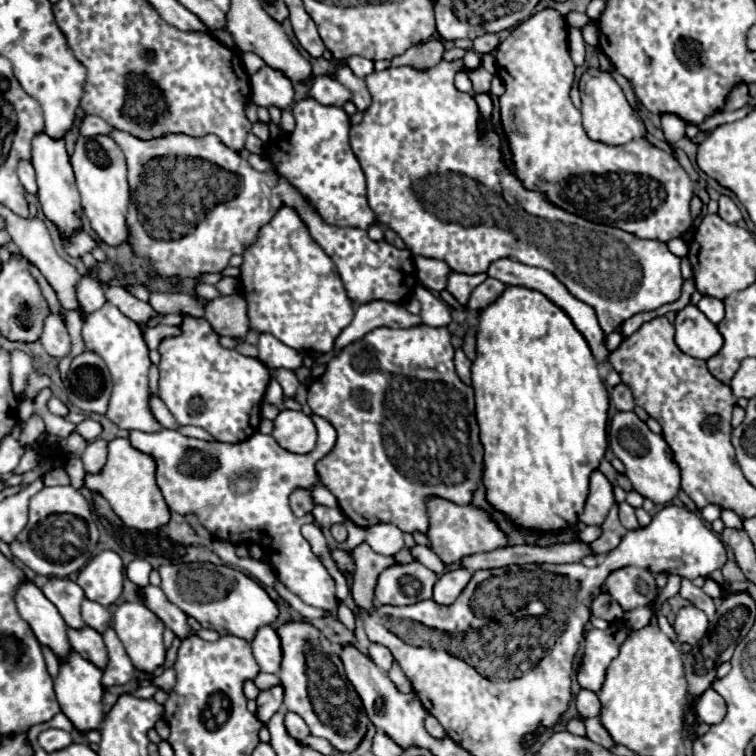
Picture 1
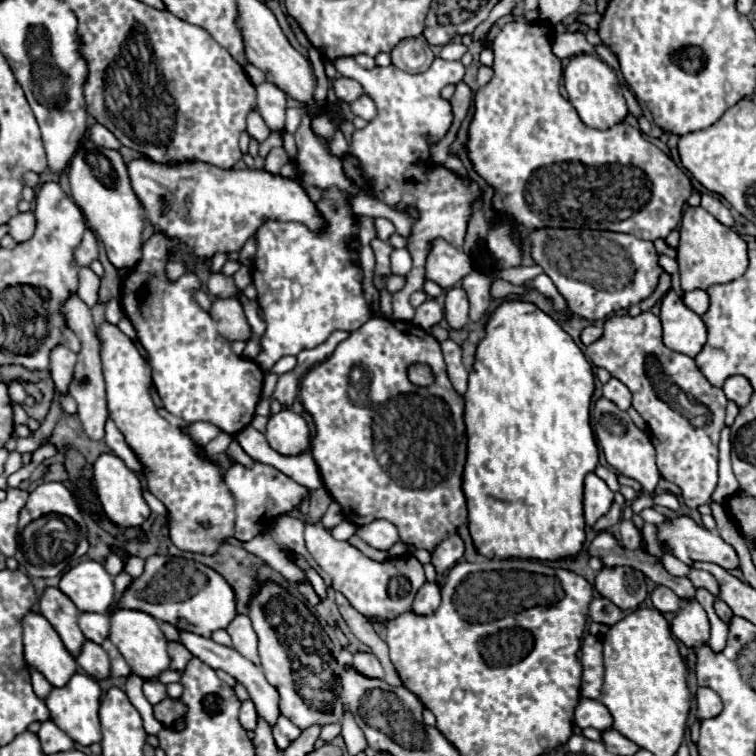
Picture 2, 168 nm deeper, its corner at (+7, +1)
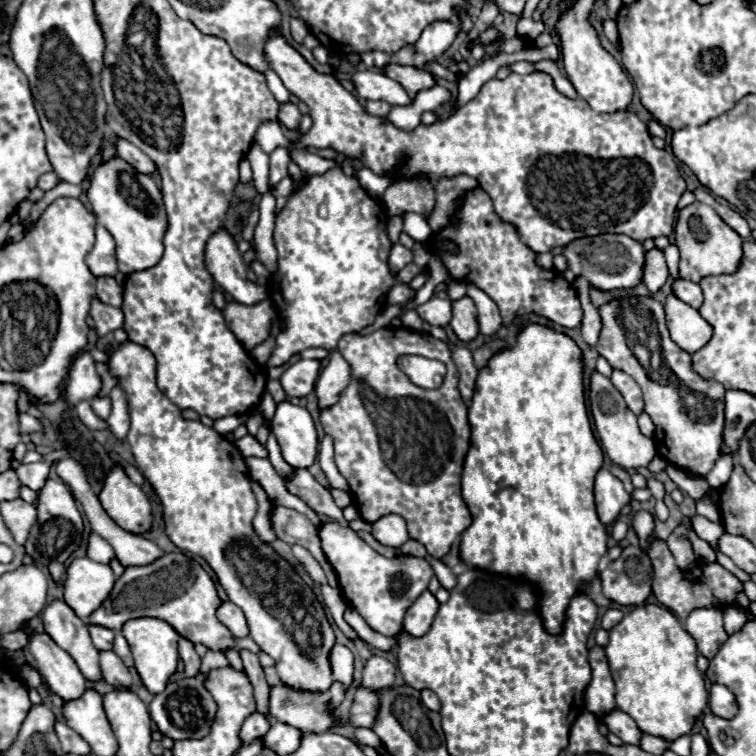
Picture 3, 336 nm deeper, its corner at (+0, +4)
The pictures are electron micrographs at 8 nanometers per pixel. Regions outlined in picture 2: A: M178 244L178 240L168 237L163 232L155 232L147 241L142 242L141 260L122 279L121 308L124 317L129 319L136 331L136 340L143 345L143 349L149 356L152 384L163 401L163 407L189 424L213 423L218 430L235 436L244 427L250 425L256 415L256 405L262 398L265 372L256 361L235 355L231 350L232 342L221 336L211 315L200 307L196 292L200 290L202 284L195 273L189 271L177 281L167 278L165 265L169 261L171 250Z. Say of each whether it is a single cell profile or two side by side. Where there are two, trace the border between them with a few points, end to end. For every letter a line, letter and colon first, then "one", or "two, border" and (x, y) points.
A: one

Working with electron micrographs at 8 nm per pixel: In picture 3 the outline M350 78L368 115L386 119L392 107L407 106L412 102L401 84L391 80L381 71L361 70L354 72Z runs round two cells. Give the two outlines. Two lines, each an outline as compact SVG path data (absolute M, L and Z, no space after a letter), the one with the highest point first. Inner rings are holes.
M373 69L354 72L350 76L356 95L360 101L384 101L394 106L407 106L412 101L401 84L391 80L381 71Z
M367 100L363 102L363 104L365 112L368 113L368 115L383 117L385 119L388 118L390 109L392 109L392 105L384 101Z

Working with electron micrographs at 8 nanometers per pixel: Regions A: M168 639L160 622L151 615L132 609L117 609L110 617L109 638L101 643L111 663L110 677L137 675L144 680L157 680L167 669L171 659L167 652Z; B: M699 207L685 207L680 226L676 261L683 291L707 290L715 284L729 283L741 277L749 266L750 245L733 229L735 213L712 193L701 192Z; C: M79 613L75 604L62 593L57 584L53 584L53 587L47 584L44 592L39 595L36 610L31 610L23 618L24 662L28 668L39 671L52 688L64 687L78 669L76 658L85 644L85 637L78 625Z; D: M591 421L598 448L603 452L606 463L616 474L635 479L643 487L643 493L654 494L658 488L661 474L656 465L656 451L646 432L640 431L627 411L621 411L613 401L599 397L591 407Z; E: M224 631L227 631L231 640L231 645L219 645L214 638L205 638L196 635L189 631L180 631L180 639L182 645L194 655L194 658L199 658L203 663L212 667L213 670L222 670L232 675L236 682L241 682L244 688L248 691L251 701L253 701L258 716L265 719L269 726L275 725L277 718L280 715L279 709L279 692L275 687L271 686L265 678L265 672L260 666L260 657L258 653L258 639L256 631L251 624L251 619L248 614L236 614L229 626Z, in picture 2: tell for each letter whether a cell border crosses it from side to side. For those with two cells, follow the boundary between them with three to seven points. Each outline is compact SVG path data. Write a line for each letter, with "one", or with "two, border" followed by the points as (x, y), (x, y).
A: two, border (109, 638), (116, 646), (131, 673)
B: two, border (699, 206), (702, 206), (723, 224), (732, 228)
C: two, border (36, 609), (56, 632), (65, 649), (75, 658)
D: one
E: two, border (230, 645), (245, 656), (259, 666)

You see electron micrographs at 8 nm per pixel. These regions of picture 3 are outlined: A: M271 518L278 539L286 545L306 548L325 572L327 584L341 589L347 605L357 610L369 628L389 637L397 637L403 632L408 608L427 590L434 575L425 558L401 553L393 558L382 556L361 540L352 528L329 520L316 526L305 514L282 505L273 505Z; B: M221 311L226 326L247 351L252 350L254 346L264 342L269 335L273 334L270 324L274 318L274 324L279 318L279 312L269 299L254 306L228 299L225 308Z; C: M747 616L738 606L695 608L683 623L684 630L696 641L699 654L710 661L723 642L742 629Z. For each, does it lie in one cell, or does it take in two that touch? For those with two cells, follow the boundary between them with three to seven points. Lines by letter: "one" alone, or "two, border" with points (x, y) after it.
A: two, border (316, 526), (316, 537), (319, 540), (320, 550), (335, 572), (339, 587)
B: one
C: two, border (723, 609), (722, 625), (728, 636)

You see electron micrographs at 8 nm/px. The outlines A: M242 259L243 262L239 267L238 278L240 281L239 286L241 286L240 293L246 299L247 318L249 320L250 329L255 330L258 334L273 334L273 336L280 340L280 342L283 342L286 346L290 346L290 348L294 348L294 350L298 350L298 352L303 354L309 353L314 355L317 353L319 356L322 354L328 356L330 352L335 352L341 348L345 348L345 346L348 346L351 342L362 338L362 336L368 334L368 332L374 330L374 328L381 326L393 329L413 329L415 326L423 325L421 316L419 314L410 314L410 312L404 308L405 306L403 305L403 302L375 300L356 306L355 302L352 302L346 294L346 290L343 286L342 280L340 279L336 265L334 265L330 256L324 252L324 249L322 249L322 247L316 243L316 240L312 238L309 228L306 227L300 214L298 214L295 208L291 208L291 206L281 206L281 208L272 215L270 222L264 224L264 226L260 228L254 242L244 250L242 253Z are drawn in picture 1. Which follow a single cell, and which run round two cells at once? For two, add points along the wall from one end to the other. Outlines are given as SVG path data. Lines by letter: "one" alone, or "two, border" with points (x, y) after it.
A: two, border (356, 306), (353, 318), (335, 338), (334, 346), (337, 349)

